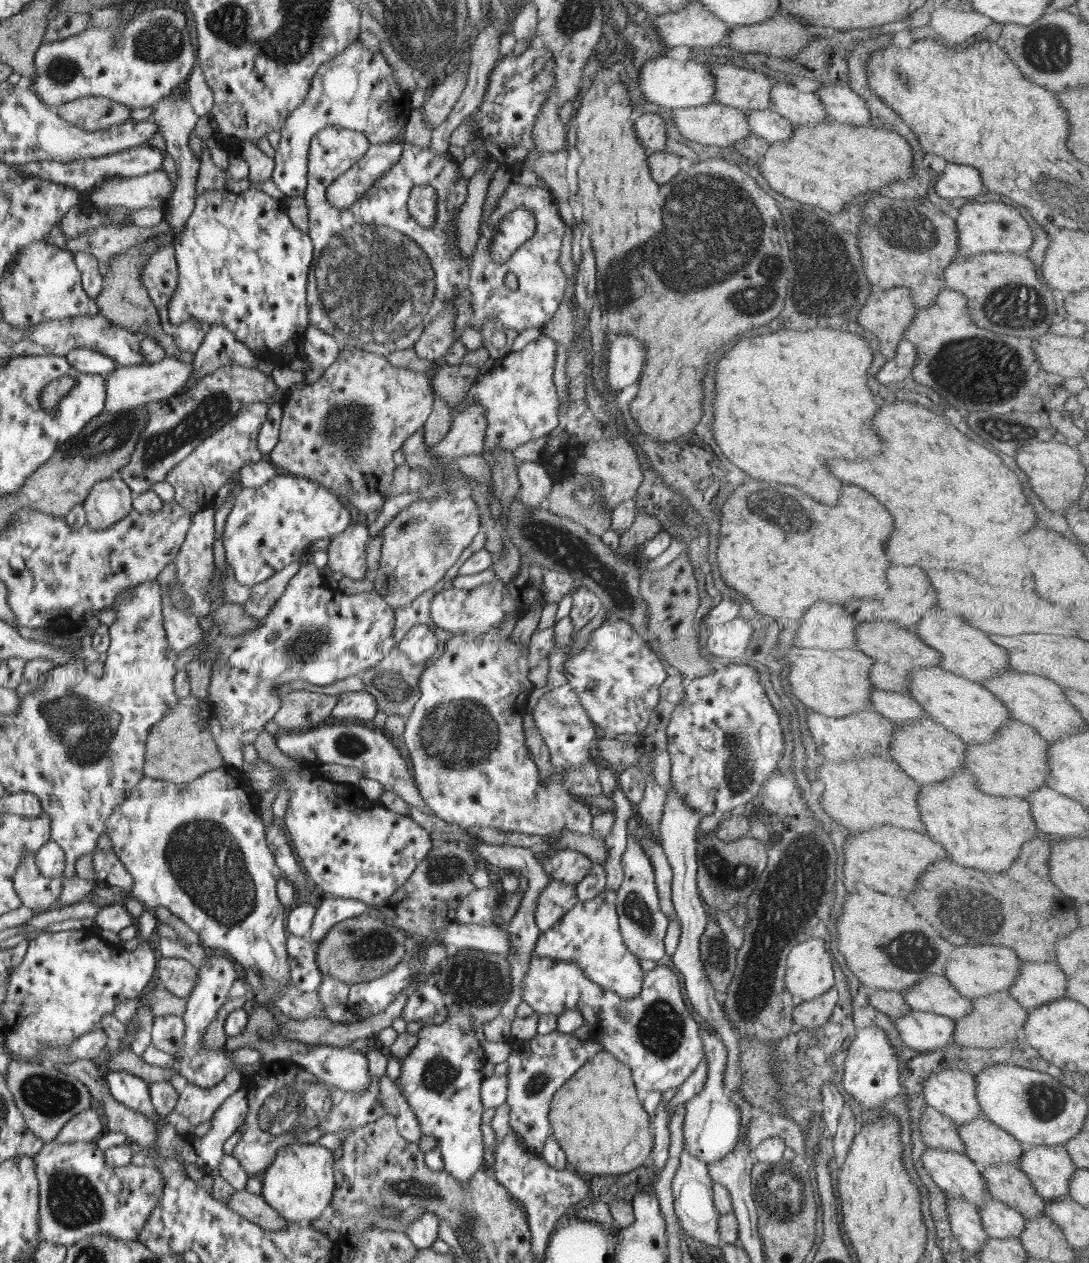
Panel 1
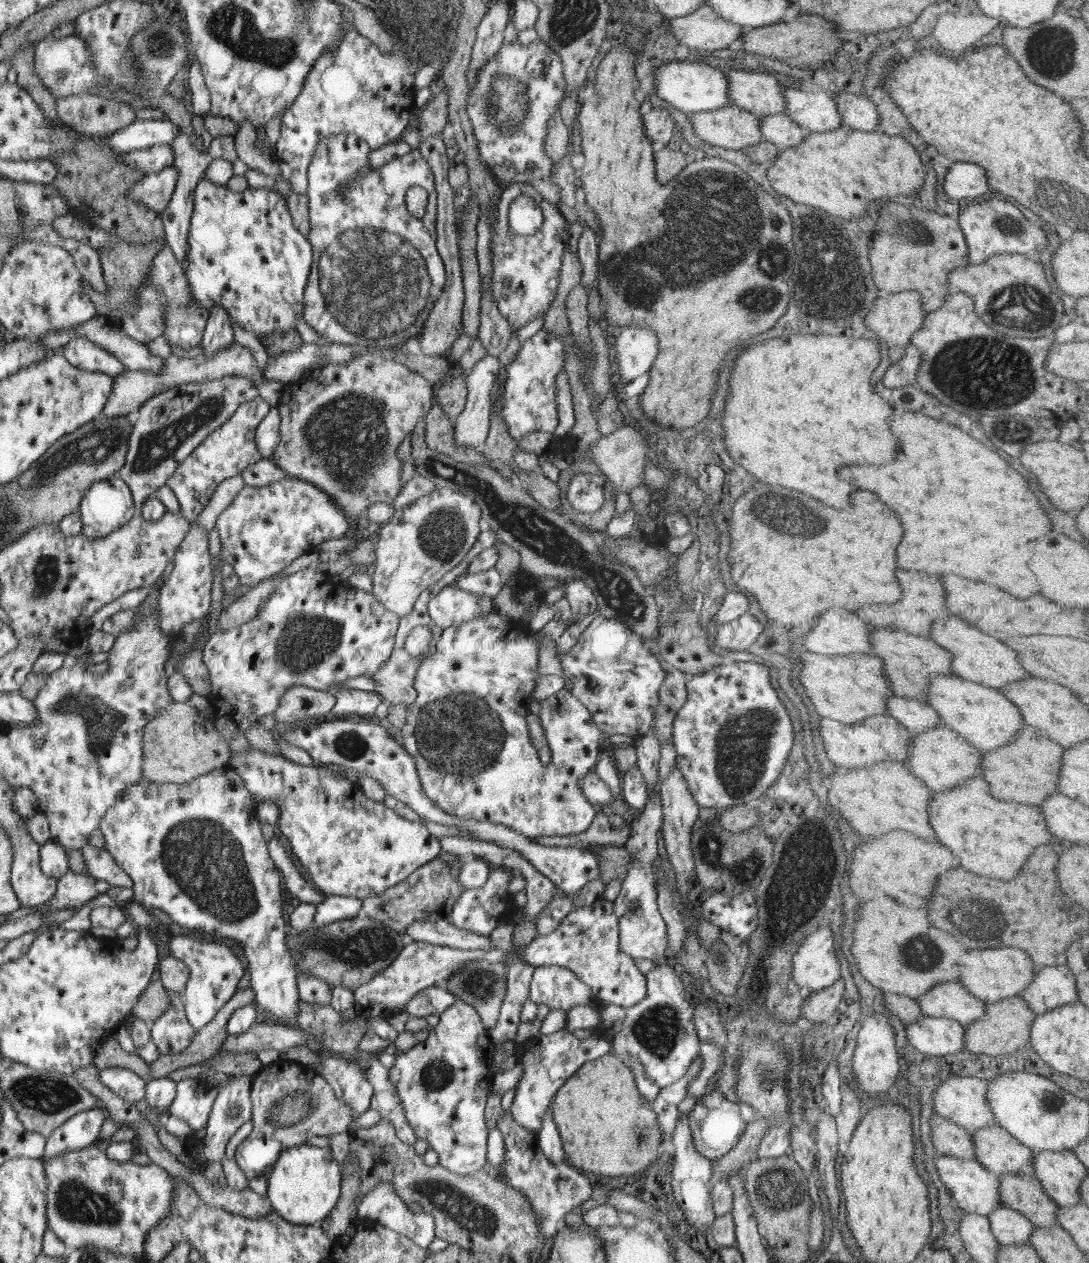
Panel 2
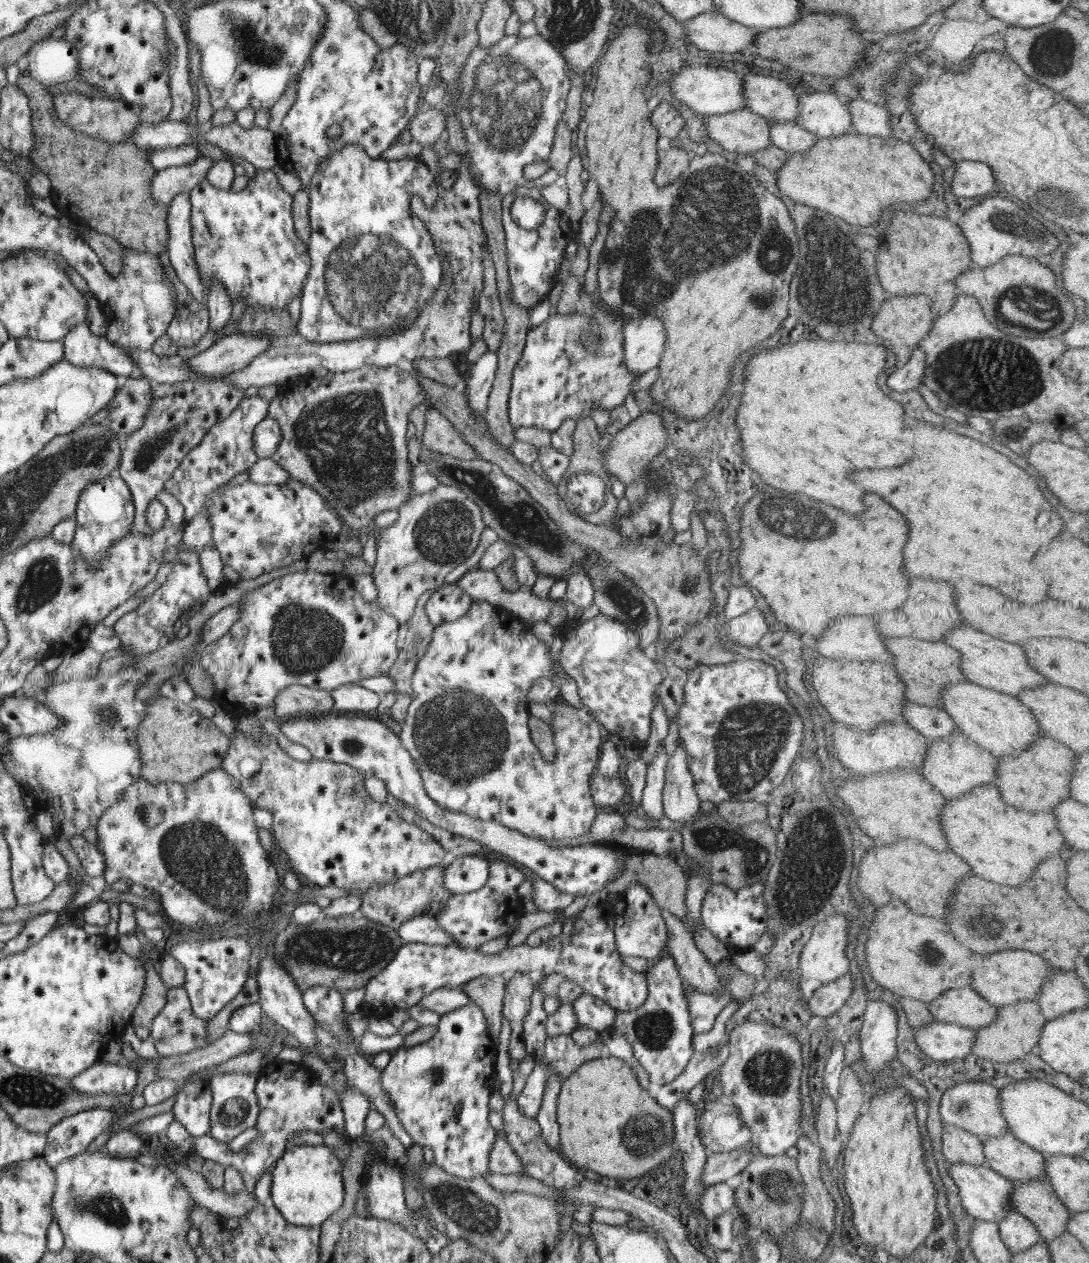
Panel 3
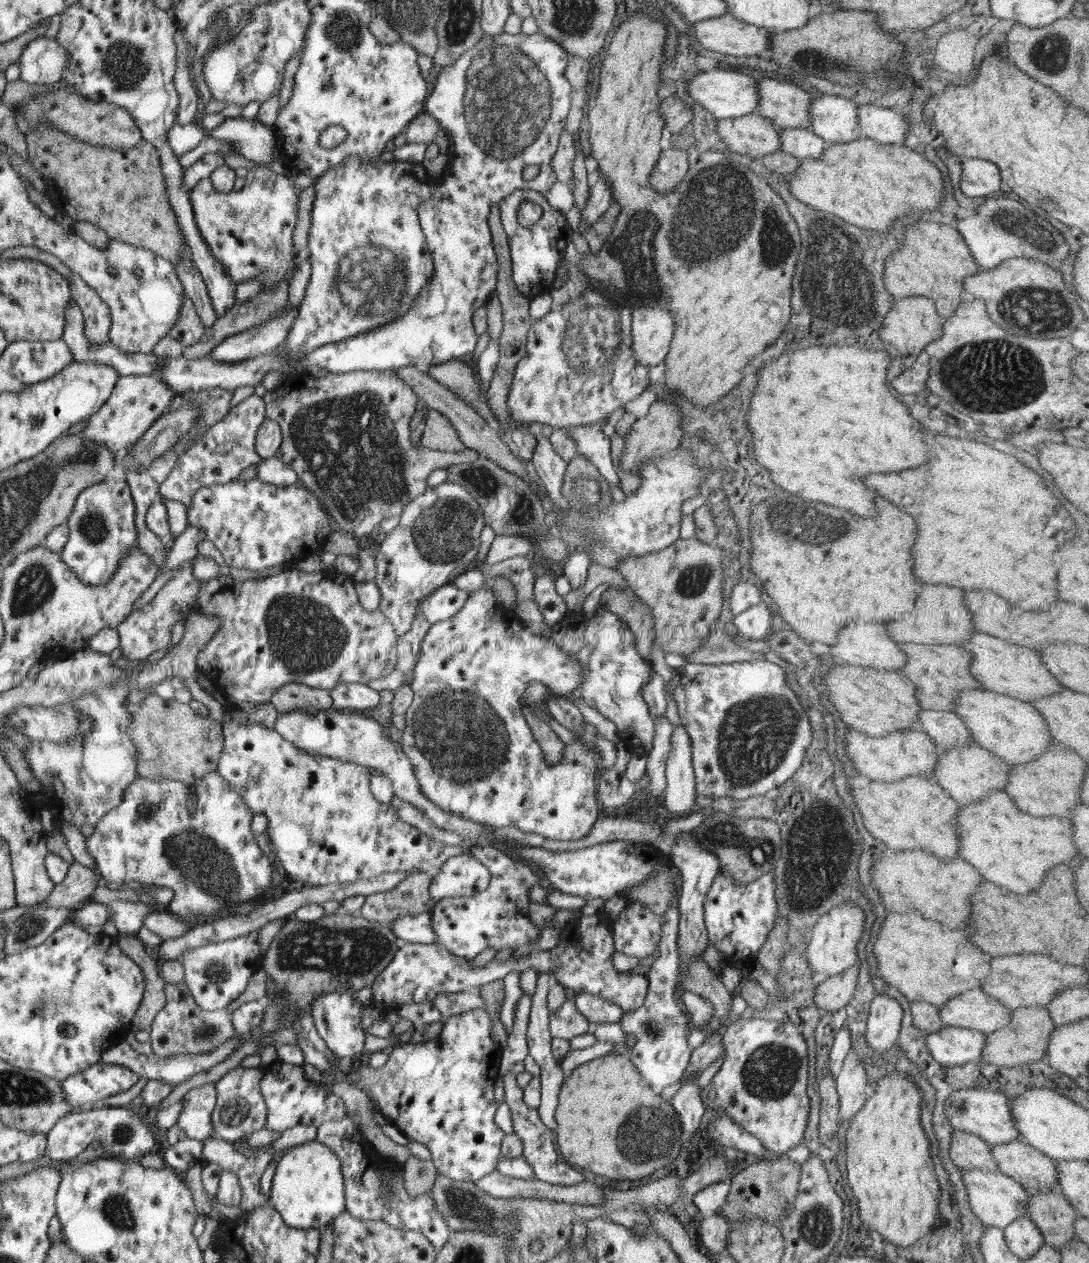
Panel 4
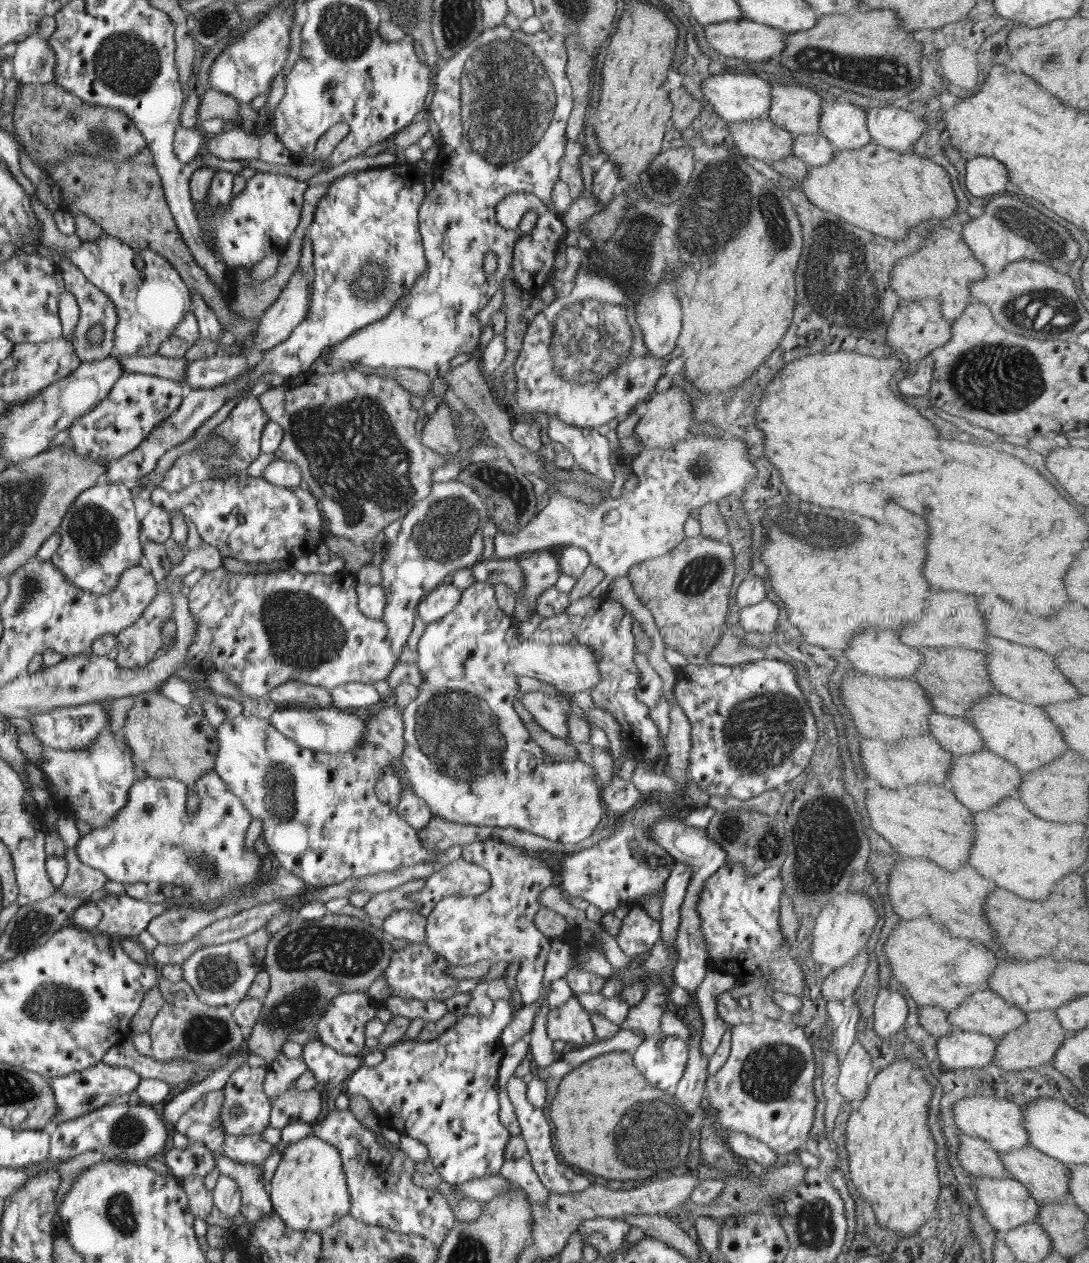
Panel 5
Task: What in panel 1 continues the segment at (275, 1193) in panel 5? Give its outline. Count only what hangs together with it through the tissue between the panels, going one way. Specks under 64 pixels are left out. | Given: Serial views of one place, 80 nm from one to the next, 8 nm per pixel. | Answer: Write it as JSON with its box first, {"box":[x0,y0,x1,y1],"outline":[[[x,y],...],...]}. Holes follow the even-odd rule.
{"box":[259,1142,337,1221],"outline":[[[309,1142],[283,1143],[272,1165],[259,1175],[262,1180],[261,1195],[287,1221],[318,1220],[330,1206],[337,1190],[332,1172],[335,1172],[335,1165],[330,1149]]]}

